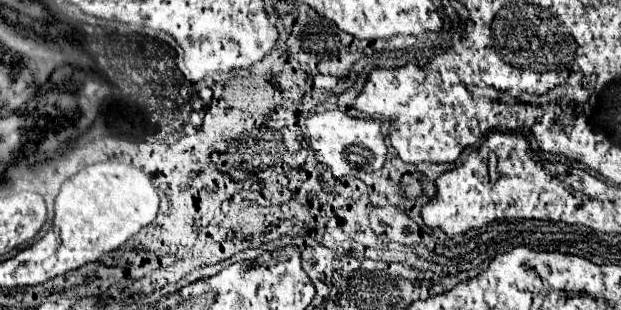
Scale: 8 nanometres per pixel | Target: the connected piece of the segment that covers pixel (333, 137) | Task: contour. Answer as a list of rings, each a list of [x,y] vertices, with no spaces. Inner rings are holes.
[[[341,111],[313,113],[307,117],[307,131],[317,161],[327,165],[335,177],[353,175],[357,171],[379,171],[385,163],[387,147],[381,133],[381,121],[377,119],[353,119]]]

